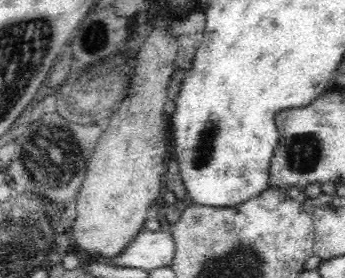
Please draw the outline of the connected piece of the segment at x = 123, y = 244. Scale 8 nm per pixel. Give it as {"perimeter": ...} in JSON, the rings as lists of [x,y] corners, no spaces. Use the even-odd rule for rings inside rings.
{"perimeter":[[[156,27],[144,39],[142,49],[134,53],[136,67],[128,95],[110,117],[110,125],[88,161],[88,171],[78,193],[80,217],[74,225],[74,241],[92,255],[100,253],[112,257],[110,261],[118,259],[144,229],[148,207],[166,191],[162,187],[162,177],[168,171],[168,161],[164,159],[168,139],[164,105],[168,101],[170,79],[176,71],[176,55],[178,43],[170,27],[162,31]],[[152,145],[156,145],[156,149]]]}

